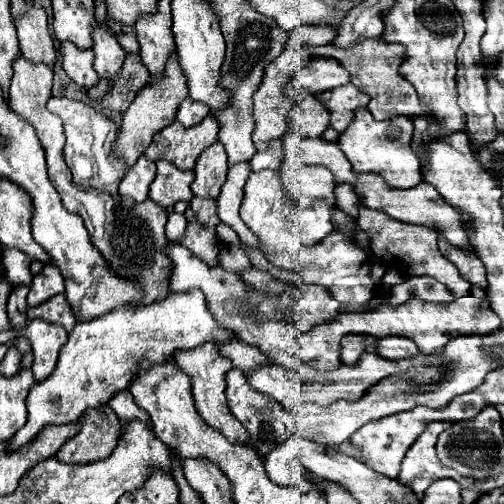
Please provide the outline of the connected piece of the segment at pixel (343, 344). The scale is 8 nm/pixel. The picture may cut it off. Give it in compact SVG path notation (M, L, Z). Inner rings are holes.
M348 335L340 341L340 361L344 365L354 365L356 359L364 351L364 337L362 335Z

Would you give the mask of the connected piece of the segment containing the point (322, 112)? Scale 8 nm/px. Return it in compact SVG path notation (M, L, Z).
M306 95L300 105L294 107L296 111L296 131L300 131L304 137L320 137L328 129L328 119L326 119L326 109L322 103Z

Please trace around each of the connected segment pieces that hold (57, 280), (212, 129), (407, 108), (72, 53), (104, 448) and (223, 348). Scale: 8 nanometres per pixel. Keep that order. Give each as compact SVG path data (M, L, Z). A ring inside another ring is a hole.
M44 265L44 269L32 279L28 305L36 307L58 293L64 293L64 279L60 275L60 269L56 269L56 265Z
M212 115L204 117L204 121L194 127L184 127L174 121L154 135L144 155L152 161L164 159L182 171L192 171L202 149L218 139L218 131L220 125Z
M362 39L356 41L350 49L342 49L329 42L323 46L305 45L305 49L312 56L331 57L340 61L341 65L350 73L352 83L368 93L370 99L370 113L376 119L392 119L396 115L408 115L408 117L418 117L422 113L422 105L418 103L418 93L416 89L412 89L412 85L408 81L404 81L404 77L400 77L400 65L402 65L402 55L404 55L404 47L400 43L386 43L384 39Z
M62 43L60 53L64 59L62 61L64 71L68 73L70 79L74 79L84 89L92 89L94 85L98 85L100 77L92 67L92 61L94 61L92 49L78 49L72 43Z
M104 405L102 411L108 415L110 425L114 427L84 427L84 417L82 417L82 431L62 445L62 449L56 453L58 461L86 465L98 459L106 459L114 451L120 435L120 419L114 415L114 411L108 405Z
M232 339L228 343L220 345L220 355L230 359L234 367L248 371L248 369L258 369L264 363L270 363L268 357L264 357L264 353L260 353L260 349L256 349L254 345L246 345L238 339Z

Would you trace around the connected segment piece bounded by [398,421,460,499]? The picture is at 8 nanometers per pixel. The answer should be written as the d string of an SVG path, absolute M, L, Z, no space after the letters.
M434 421L432 425L426 425L424 433L412 443L402 461L402 471L398 475L398 481L408 485L418 495L418 499L424 497L424 491L434 481L442 477L460 477L460 473L442 467L436 457L436 439L444 429L448 429L448 425L452 423Z

